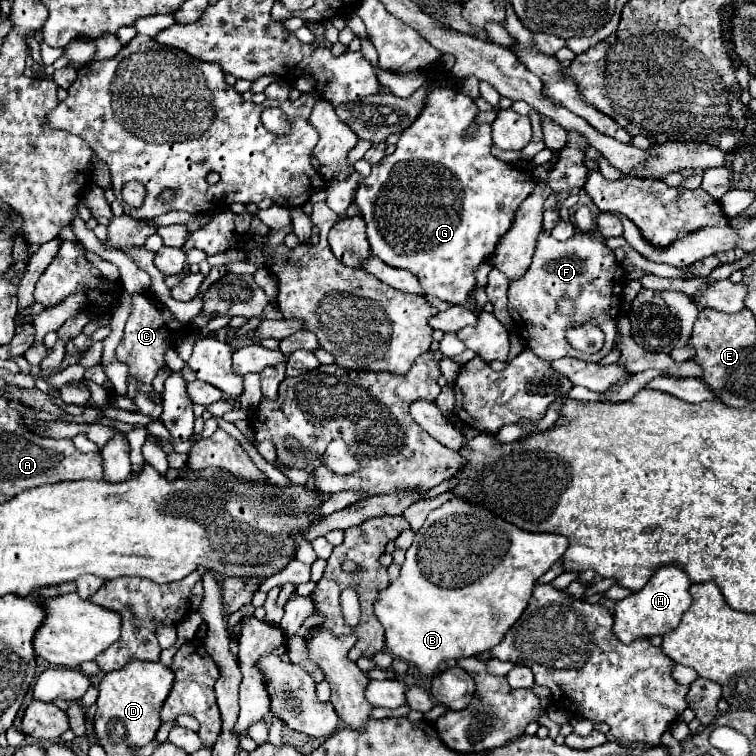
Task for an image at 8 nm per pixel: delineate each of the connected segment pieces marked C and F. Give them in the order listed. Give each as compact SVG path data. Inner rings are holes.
M140 293L140 295L132 297L132 313L126 321L124 337L116 348L116 357L118 357L118 361L122 361L130 367L130 375L134 375L140 383L140 393L133 399L137 413L148 415L154 421L158 421L158 417L162 413L162 407L158 407L156 403L146 399L146 395L152 389L150 385L152 385L152 379L154 379L156 371L164 365L164 349L174 345L174 339L178 339L180 335L186 335L186 333L178 333L176 319L170 315L168 309L166 309L166 315L164 315L164 307L158 301L150 299L146 293Z
M542 231L538 235L538 245L534 251L530 269L526 271L526 275L522 275L522 279L510 281L508 313L514 319L522 341L526 343L528 349L534 351L534 355L538 355L540 359L552 361L554 371L558 371L560 375L566 375L574 385L582 385L582 387L588 387L590 391L604 393L608 387L612 387L616 381L628 375L616 363L606 367L596 365L596 361L606 357L616 345L616 333L618 333L616 319L620 315L624 285L626 285L624 267L616 263L614 251L608 249L604 241L596 239L592 233L576 231L574 237L566 241L556 241L552 235ZM560 297L570 297L576 301L578 311L574 313L574 319L560 317L556 313L556 303ZM586 321L596 321L606 335L604 347L594 355L574 351L574 347L570 347L566 339L566 331L570 325L586 323Z

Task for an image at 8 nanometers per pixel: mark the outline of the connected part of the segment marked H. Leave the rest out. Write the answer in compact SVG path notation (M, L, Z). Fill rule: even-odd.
M674 565L658 569L652 579L636 593L628 595L626 599L620 599L614 607L614 633L622 643L630 643L638 637L652 637L652 635L664 635L670 633L680 625L682 615L692 605L690 595L690 579Z

